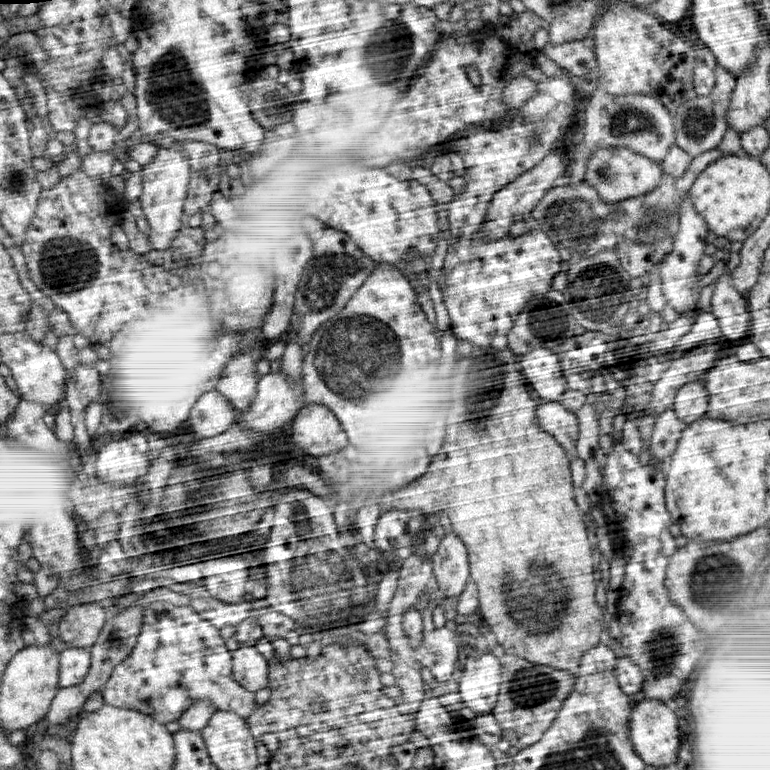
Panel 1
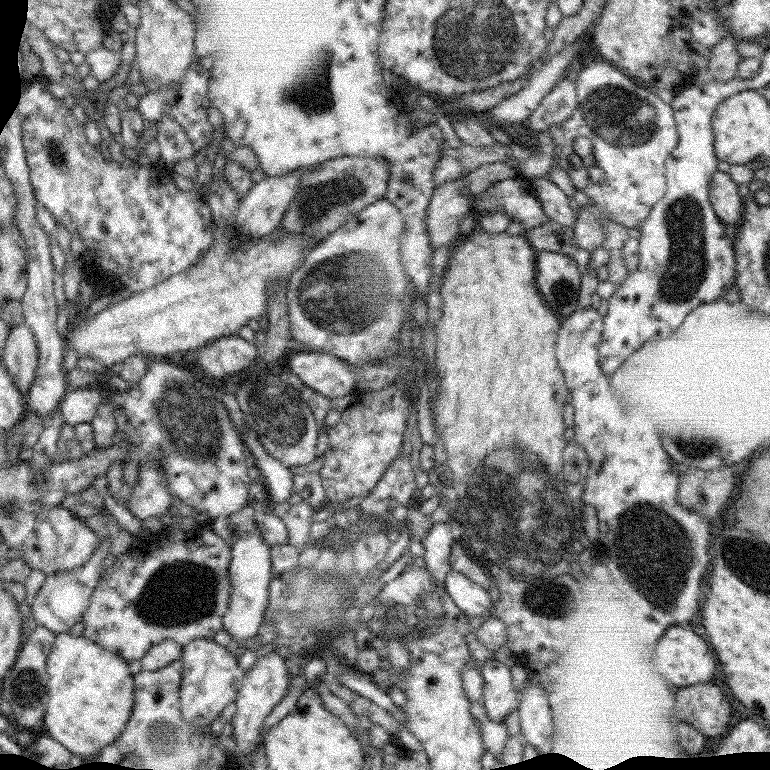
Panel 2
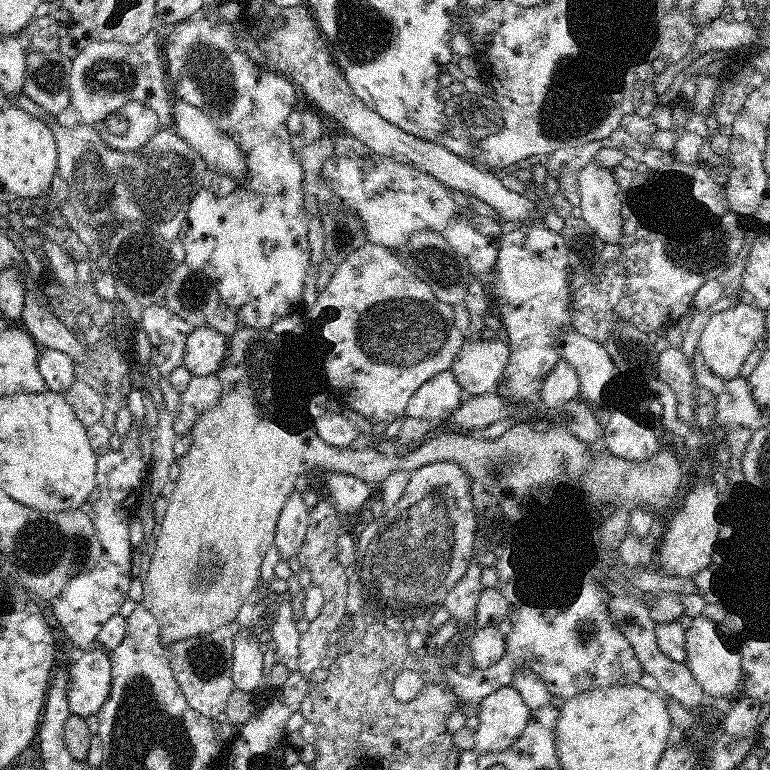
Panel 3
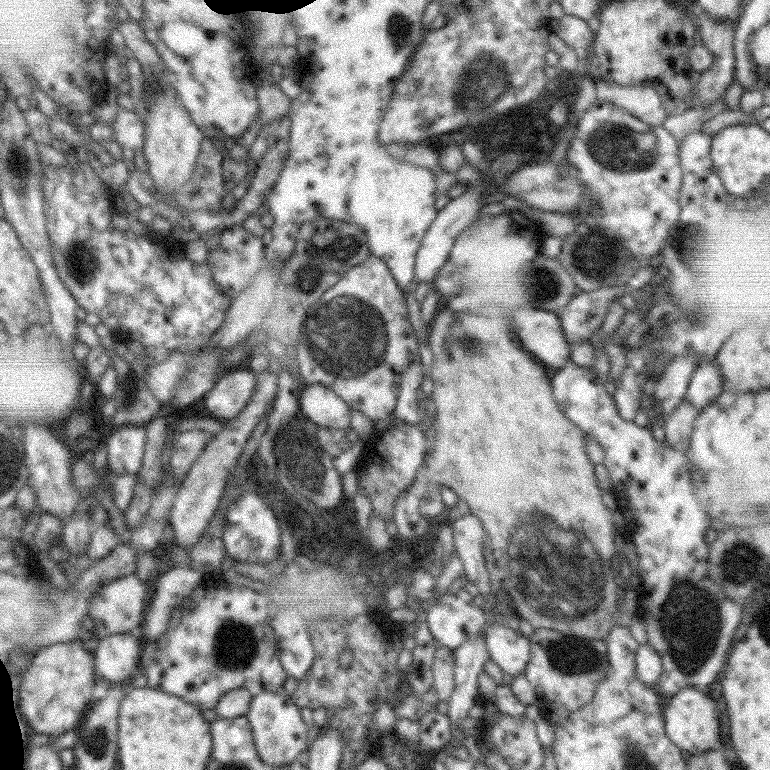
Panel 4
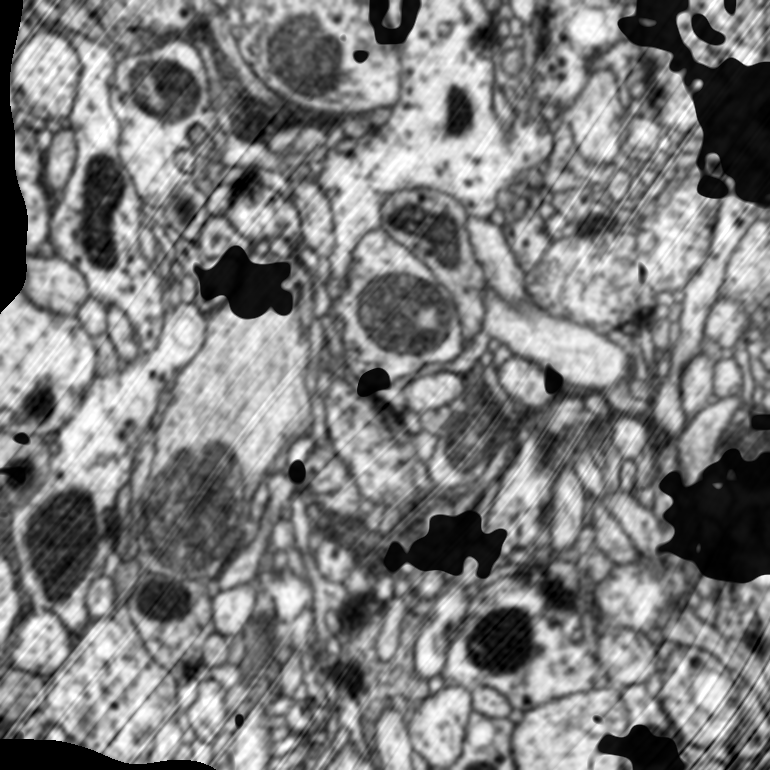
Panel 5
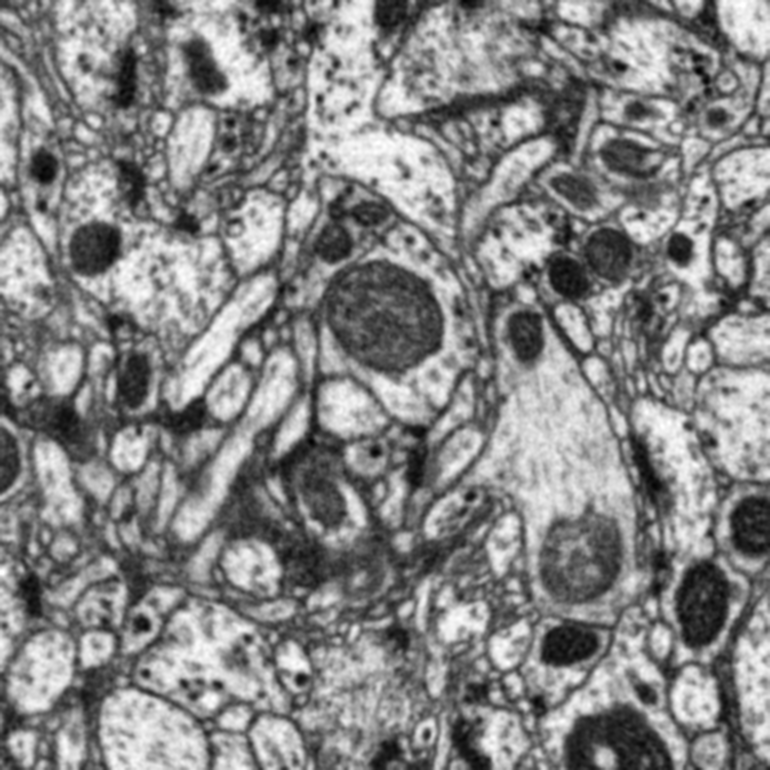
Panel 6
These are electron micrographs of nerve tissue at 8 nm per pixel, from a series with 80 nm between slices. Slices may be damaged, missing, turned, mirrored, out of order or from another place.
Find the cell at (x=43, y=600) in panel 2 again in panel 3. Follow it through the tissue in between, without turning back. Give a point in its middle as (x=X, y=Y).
(x=671, y=637)

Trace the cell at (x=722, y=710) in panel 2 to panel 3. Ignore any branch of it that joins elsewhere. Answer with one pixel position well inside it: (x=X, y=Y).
(x=78, y=736)

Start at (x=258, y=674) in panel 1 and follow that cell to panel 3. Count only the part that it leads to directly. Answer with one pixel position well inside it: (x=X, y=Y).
(x=487, y=646)

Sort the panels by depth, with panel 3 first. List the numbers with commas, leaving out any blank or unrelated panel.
3, 1, 6, 4, 5, 2

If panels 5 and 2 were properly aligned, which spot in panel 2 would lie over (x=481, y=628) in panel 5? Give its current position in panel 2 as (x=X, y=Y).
(x=206, y=584)

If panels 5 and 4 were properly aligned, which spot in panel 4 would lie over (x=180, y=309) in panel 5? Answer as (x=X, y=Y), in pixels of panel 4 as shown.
(x=587, y=369)

